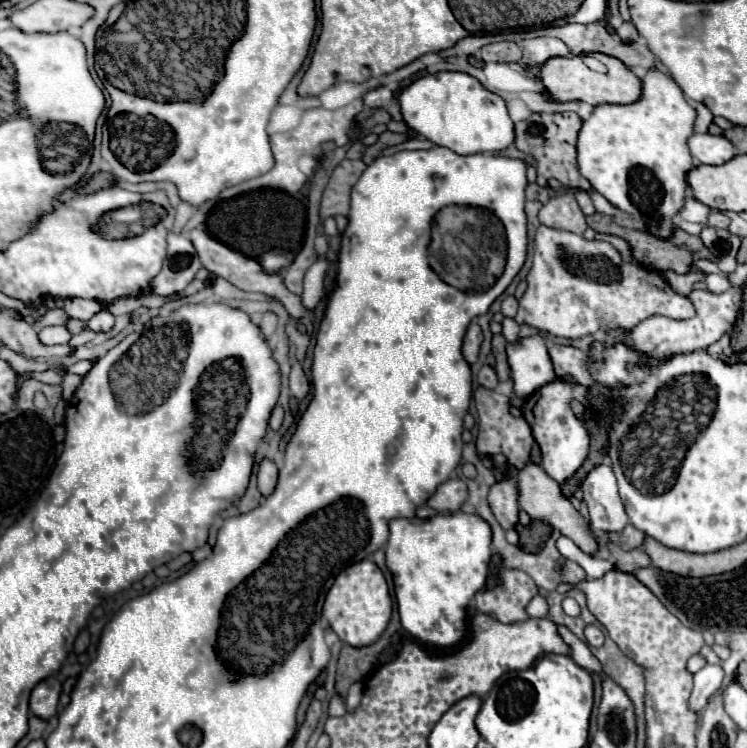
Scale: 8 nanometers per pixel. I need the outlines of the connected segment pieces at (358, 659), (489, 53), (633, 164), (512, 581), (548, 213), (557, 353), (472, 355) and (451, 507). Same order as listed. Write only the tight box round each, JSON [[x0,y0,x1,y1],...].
[[335,616,399,698],[481,42,521,62],[577,70,695,240],[473,570,537,624],[539,180,581,230],[549,344,595,386],[463,322,483,364],[427,478,469,512]]

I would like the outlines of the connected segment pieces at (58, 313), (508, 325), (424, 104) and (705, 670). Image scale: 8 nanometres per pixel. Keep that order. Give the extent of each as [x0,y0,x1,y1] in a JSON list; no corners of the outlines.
[[35,310,69,328],[503,318,519,342],[399,72,515,156],[689,664,723,712]]

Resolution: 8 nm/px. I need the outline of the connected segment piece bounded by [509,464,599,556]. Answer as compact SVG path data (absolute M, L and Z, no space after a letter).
M527 464L523 470L511 468L509 472L517 478L517 484L519 484L519 504L521 504L521 508L523 508L533 520L541 520L541 522L549 524L551 528L559 530L563 536L571 538L585 554L589 554L589 556L595 556L595 554L597 554L599 542L597 542L595 534L593 534L593 540L591 540L591 530L587 528L583 516L573 508L573 504L569 502L569 498L563 496L561 486L557 486L557 482L551 480L551 478L541 470L541 466L537 466L537 464Z

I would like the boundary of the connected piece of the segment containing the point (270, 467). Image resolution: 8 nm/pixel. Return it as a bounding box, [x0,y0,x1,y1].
[257,460,277,496]

